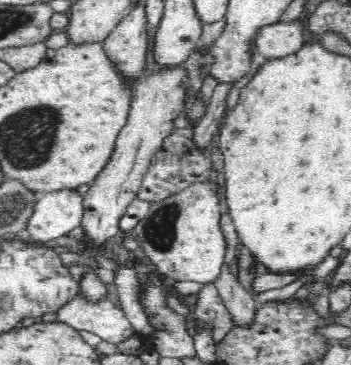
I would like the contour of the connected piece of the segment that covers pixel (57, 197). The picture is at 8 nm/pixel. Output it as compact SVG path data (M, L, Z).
M75 189L37 193L33 196L31 213L24 230L30 240L49 244L77 228L82 212L81 195Z

